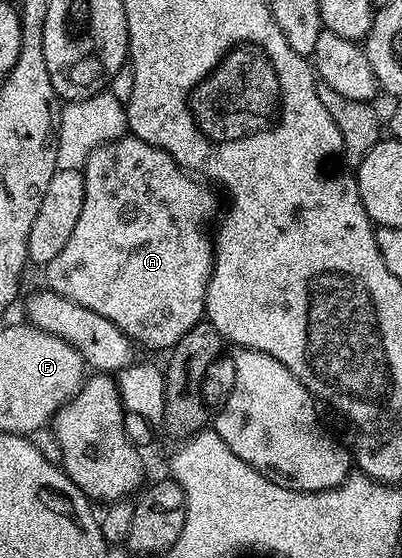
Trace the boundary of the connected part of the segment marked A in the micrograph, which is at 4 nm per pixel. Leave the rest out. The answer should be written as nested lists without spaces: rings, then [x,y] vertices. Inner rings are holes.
[[[131,133],[125,134],[122,139],[114,140],[113,143],[107,143],[94,149],[94,153],[90,153],[82,170],[86,181],[86,201],[82,201],[82,213],[78,216],[78,222],[74,224],[74,233],[70,233],[66,246],[58,252],[58,257],[54,257],[54,261],[46,264],[47,286],[78,305],[86,305],[86,309],[94,309],[94,313],[106,317],[106,321],[114,321],[114,325],[118,325],[118,329],[122,329],[122,333],[126,333],[126,337],[132,340],[133,344],[139,345],[141,348],[143,348],[142,346],[149,347],[152,351],[167,352],[175,343],[182,341],[182,337],[186,337],[186,333],[190,333],[190,329],[197,327],[205,318],[206,293],[214,266],[214,239],[210,231],[208,235],[204,226],[212,218],[214,218],[213,220],[217,218],[216,199],[203,187],[205,184],[199,178],[193,177],[183,167],[179,167],[165,151],[137,139]]]

